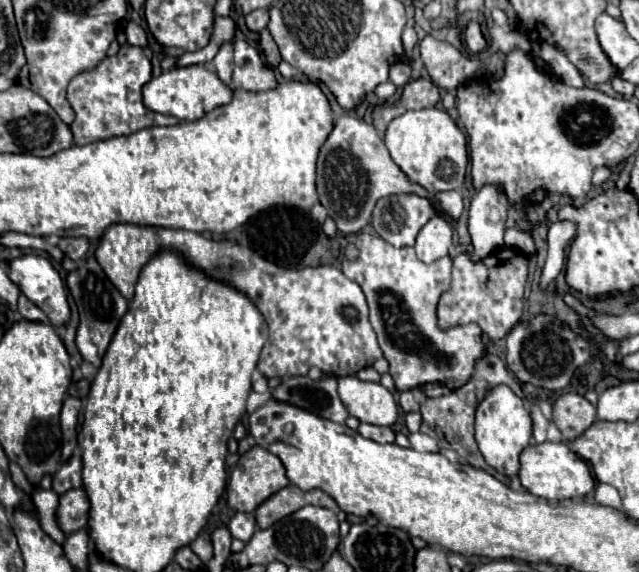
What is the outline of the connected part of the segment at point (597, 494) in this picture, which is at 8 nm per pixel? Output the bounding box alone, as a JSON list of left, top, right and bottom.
[594,485,622,509]

